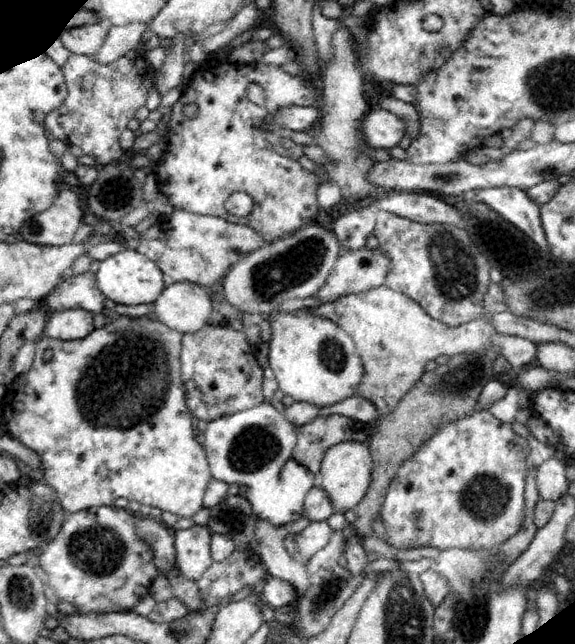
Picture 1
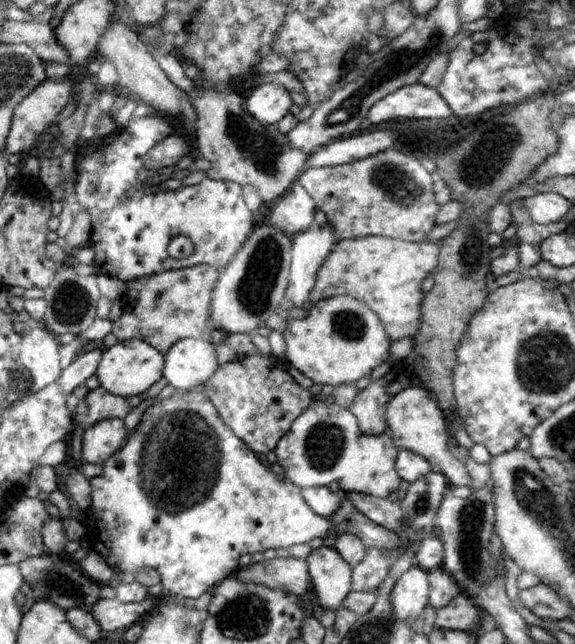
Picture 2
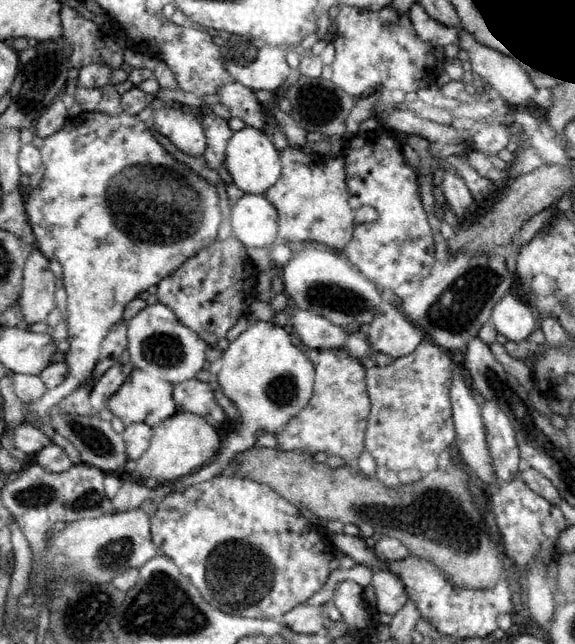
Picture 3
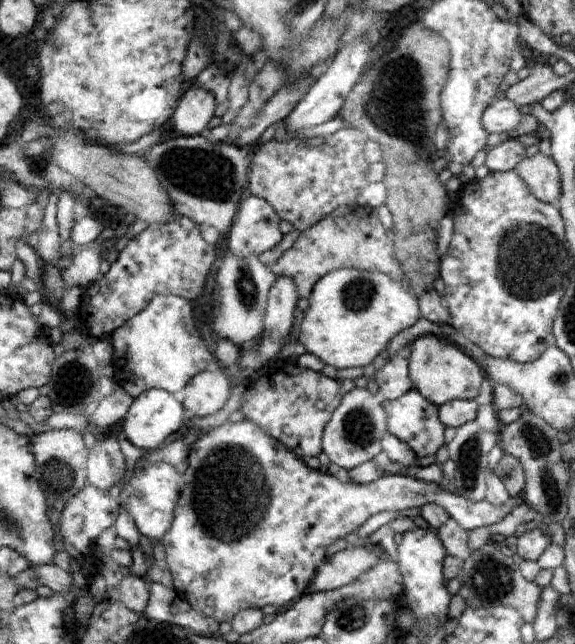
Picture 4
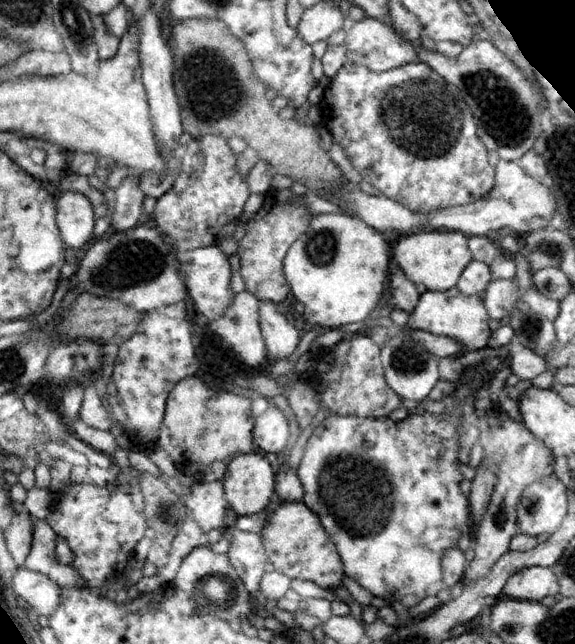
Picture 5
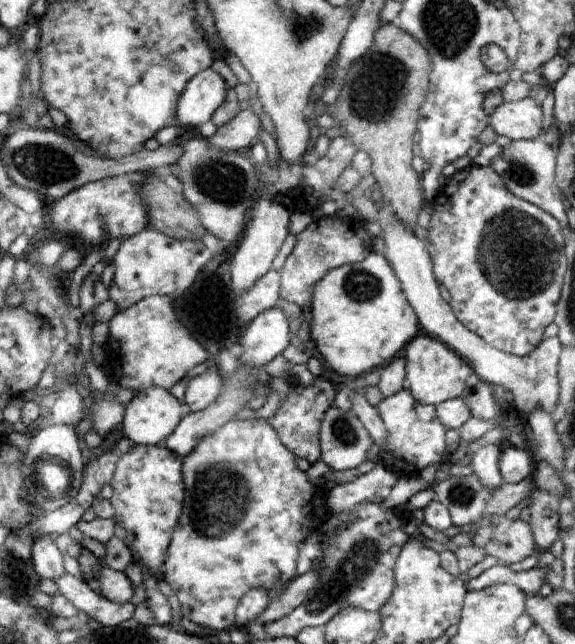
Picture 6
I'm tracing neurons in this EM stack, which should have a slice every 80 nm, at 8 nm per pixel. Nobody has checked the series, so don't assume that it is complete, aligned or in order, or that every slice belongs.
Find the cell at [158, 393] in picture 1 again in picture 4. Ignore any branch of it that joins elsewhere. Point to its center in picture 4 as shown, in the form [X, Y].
[251, 529]

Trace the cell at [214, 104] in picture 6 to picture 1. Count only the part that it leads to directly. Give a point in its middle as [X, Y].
[382, 130]

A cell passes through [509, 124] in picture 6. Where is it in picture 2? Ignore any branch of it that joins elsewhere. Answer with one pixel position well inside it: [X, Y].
[549, 207]

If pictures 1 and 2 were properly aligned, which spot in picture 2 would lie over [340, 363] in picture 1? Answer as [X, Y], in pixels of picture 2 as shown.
[353, 328]

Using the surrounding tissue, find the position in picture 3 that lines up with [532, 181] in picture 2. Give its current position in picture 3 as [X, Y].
[418, 572]

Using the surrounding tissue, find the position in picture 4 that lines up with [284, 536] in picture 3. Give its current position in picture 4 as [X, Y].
[484, 237]

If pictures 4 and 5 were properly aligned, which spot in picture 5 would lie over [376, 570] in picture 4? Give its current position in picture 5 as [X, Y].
[518, 449]

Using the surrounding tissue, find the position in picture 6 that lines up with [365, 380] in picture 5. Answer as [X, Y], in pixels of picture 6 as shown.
[307, 417]

